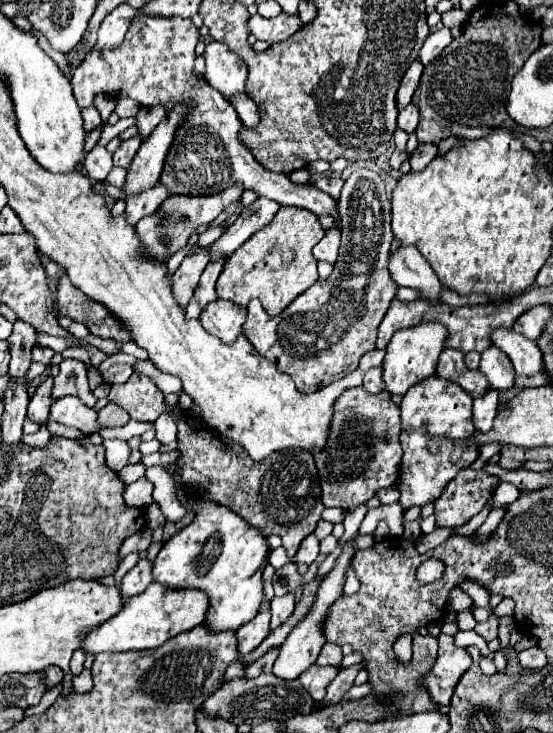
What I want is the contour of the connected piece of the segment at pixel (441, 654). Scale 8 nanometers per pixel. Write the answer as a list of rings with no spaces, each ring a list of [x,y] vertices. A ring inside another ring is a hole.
[[[446,634],[438,636],[438,658],[434,664],[434,670],[430,670],[426,688],[430,690],[430,696],[438,706],[444,706],[450,702],[454,694],[454,686],[462,678],[462,674],[472,666],[472,656],[464,654],[462,648],[456,648],[452,644],[452,638]]]

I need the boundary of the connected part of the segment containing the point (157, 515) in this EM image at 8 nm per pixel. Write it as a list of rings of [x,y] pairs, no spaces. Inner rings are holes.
[[[152,502],[152,504],[146,508],[146,522],[148,522],[148,528],[150,528],[150,530],[164,528],[166,516],[162,514],[162,510],[160,510],[160,506],[158,506],[156,502]]]

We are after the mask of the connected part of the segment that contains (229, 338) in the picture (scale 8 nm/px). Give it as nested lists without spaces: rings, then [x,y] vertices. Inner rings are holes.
[[[218,300],[206,306],[200,314],[200,322],[206,332],[220,338],[226,344],[232,344],[242,334],[242,324],[246,320],[246,308],[236,306],[228,300]]]

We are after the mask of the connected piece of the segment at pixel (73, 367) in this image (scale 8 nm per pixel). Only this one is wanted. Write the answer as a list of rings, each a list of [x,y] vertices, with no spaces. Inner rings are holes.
[[[64,359],[60,362],[59,374],[54,378],[54,388],[52,388],[54,400],[68,394],[82,398],[82,402],[90,408],[96,404],[96,398],[88,386],[85,365],[76,359]]]

